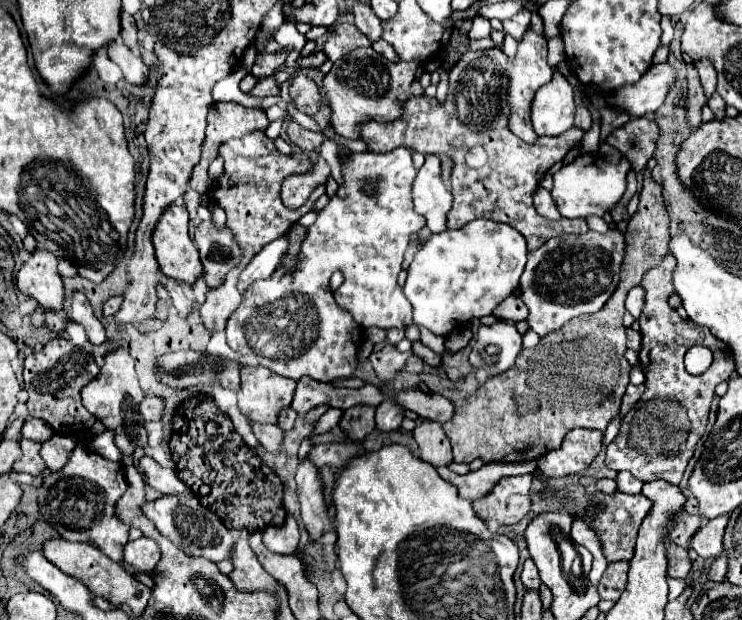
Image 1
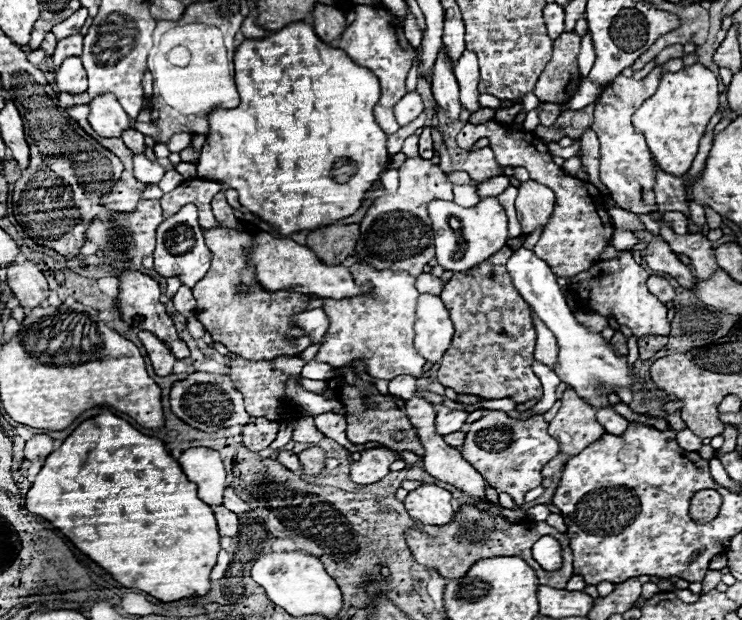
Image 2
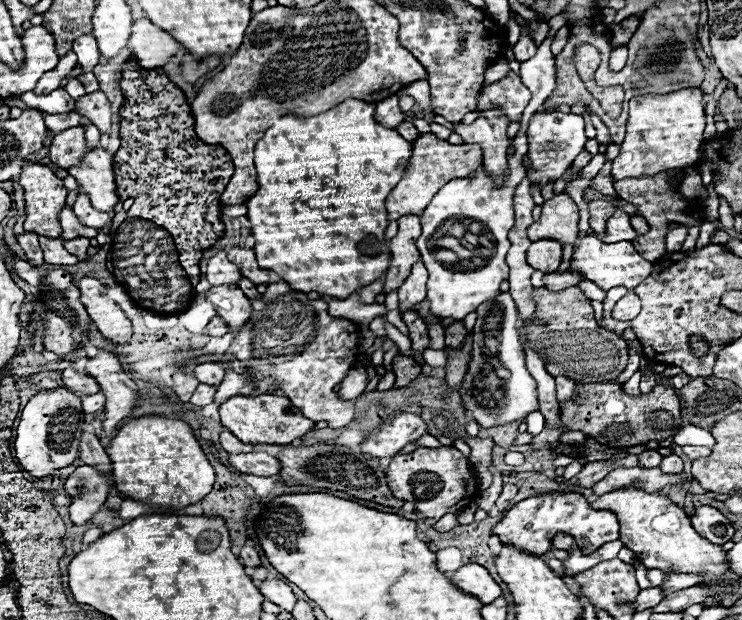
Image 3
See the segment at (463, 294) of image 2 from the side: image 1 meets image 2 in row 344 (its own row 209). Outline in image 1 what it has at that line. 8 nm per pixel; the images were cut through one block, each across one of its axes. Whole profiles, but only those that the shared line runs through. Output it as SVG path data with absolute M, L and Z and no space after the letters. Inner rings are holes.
M468 50L460 62L452 66L450 92L444 104L426 96L412 98L404 106L404 118L390 124L370 122L362 126L362 140L368 142L372 152L390 152L398 146L410 146L414 152L444 152L458 168L458 180L451 174L452 208L446 216L448 228L462 228L474 218L488 218L506 222L516 228L528 242L528 250L540 248L552 236L584 234L588 232L586 218L574 220L546 220L532 206L532 192L538 190L542 176L548 168L560 162L566 152L582 140L582 130L570 128L562 136L542 136L534 144L526 144L508 128L508 80L500 74L506 72L508 56L500 50ZM474 60L474 66L470 66ZM468 76L468 80L462 80ZM472 146L482 146L488 154L488 162L478 170L464 162L466 152Z

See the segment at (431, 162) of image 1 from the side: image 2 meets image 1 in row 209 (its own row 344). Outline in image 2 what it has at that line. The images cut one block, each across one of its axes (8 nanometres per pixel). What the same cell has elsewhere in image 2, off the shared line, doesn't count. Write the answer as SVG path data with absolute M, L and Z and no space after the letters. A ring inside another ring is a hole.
M420 294L414 346L428 362L440 362L452 342L452 322L444 302L432 294Z

